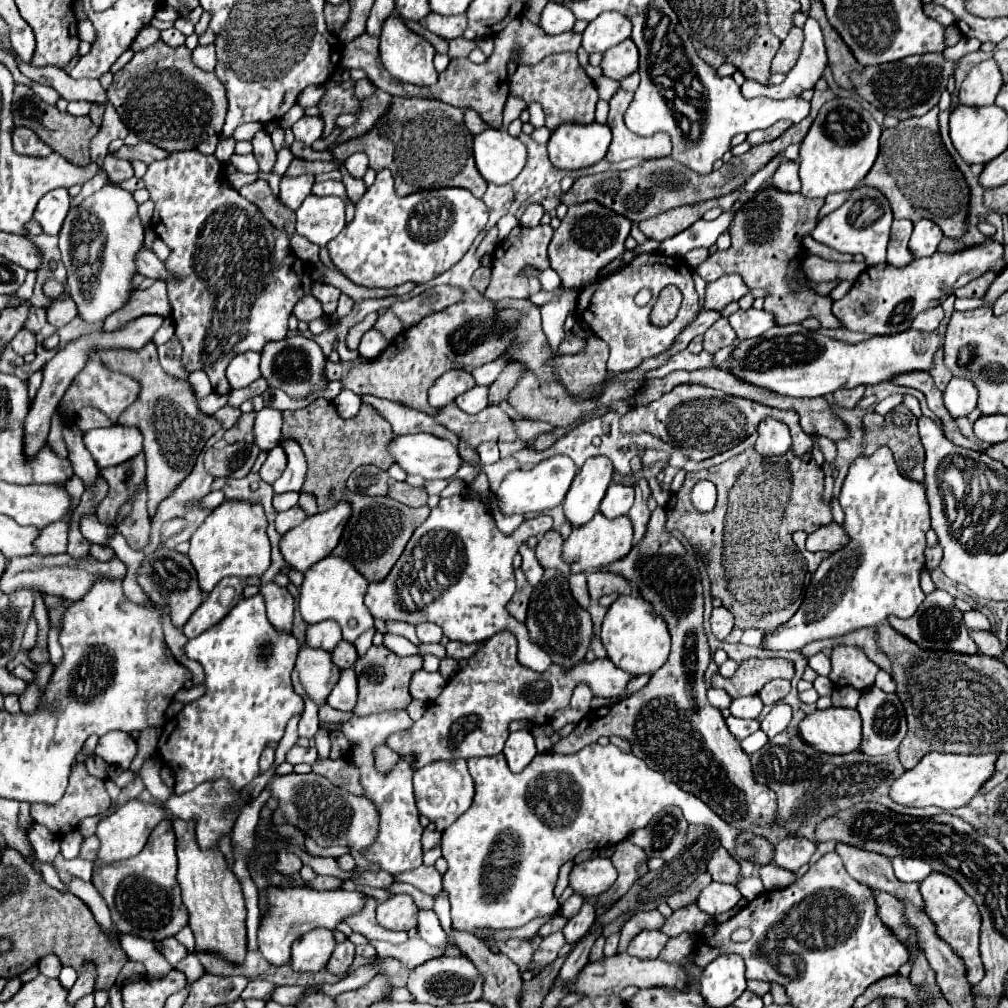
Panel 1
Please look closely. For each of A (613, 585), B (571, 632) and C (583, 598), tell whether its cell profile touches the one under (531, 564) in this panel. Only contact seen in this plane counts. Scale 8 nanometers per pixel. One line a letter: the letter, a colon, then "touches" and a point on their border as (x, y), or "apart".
A: apart
B: touches (540, 578)
C: apart

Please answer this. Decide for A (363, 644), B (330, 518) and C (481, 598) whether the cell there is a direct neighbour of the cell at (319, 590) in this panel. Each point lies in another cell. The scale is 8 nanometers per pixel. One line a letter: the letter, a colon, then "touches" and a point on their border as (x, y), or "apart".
A: touches (362, 633)
B: touches (318, 561)
C: touches (366, 605)

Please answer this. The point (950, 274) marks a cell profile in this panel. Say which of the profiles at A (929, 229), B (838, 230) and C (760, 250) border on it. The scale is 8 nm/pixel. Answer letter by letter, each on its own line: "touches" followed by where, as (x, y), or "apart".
A: touches (926, 257)
B: touches (876, 264)
C: touches (834, 314)

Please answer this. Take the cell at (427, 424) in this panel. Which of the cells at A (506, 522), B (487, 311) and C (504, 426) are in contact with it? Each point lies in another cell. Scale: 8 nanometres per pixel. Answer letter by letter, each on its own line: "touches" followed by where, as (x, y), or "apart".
A: apart
B: touches (398, 403)
C: touches (445, 426)

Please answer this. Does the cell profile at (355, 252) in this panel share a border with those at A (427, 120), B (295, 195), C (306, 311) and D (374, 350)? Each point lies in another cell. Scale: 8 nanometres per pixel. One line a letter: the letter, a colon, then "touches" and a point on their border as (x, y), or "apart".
A: touches (426, 189)
B: apart
C: apart
D: apart

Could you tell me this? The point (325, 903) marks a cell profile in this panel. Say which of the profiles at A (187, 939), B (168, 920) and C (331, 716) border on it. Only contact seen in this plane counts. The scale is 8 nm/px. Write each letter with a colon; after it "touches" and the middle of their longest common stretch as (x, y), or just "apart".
A: apart
B: apart
C: apart

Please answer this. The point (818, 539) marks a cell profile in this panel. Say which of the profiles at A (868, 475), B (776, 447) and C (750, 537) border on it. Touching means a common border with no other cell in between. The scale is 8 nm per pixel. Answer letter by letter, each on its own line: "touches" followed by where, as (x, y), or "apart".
A: touches (847, 541)
B: apart
C: touches (823, 525)

